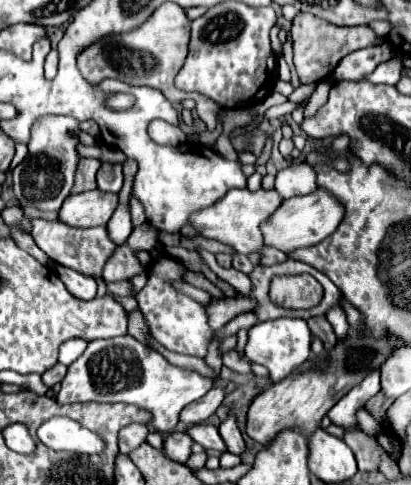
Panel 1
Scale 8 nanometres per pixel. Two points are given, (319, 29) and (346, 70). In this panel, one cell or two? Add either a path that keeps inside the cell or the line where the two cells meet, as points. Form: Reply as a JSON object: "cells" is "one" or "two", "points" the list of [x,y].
{"cells":"two","points":[[331,77],[344,56],[350,55],[350,52],[355,52],[362,48],[381,45],[387,39]]}

